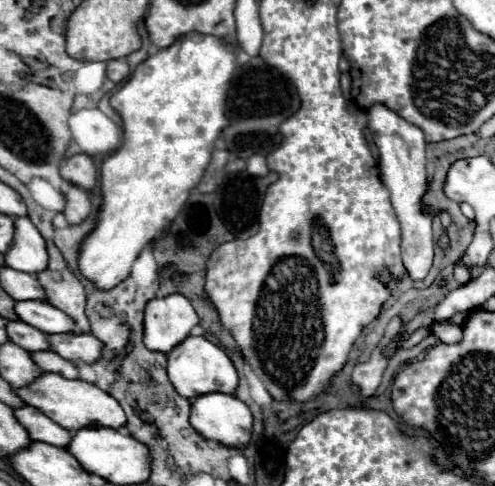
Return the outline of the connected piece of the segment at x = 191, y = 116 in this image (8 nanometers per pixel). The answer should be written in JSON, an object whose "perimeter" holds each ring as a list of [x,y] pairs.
{"perimeter":[[[183,35],[169,49],[161,49],[147,57],[133,75],[111,97],[111,107],[123,121],[123,145],[109,153],[101,163],[101,207],[97,223],[79,245],[77,267],[97,289],[113,289],[131,273],[133,261],[141,249],[159,239],[167,225],[177,217],[185,205],[189,191],[201,181],[209,165],[213,143],[223,127],[229,125],[225,117],[225,97],[237,65],[235,53],[217,37],[211,35]]]}

